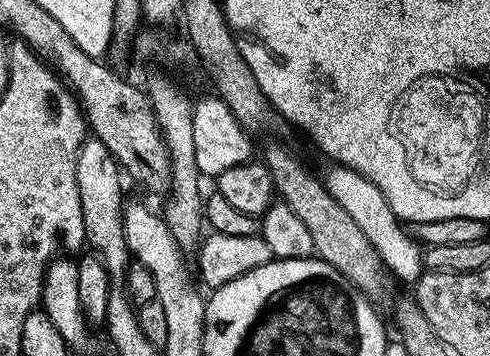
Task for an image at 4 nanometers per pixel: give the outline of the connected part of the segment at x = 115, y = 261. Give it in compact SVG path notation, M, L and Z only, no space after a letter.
M95 138L85 139L76 155L76 181L78 194L82 202L82 218L84 219L84 235L87 243L92 243L95 255L104 269L108 271L109 281L116 282L124 276L128 268L130 253L124 237L124 184L120 181L122 169L120 163L110 154L108 147Z

